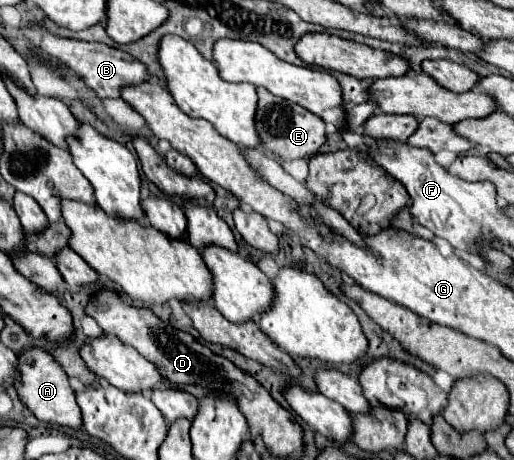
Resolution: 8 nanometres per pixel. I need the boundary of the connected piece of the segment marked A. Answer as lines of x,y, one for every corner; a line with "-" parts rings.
31,348
19,354
19,366
21,366
21,390
17,390
17,394
21,402
27,408
31,408
39,420
49,422
49,424
67,426
67,428
83,426
83,414
79,410
79,404
75,402
75,392
69,384
69,378
45,350

